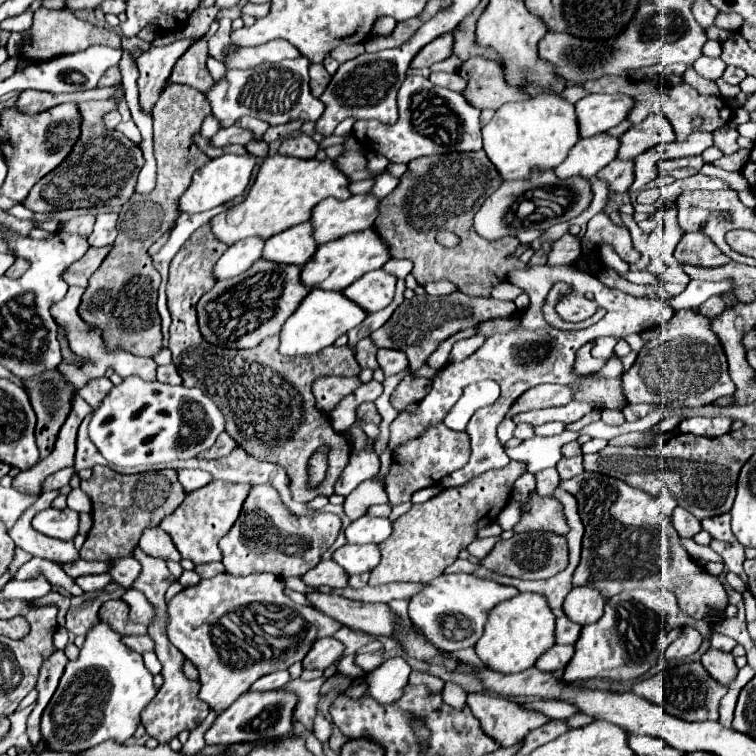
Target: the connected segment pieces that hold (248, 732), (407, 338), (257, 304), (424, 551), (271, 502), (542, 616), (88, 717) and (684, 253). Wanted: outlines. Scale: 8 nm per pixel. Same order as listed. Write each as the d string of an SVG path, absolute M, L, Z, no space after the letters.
M248 690L244 696L236 698L236 702L216 718L212 728L206 732L206 742L208 744L240 744L240 742L282 738L294 726L296 704L298 704L298 696L292 690L268 690L268 692Z
M452 292L448 296L414 296L412 300L404 300L398 310L390 316L390 320L372 332L372 342L378 348L392 348L392 350L404 350L410 360L410 368L416 370L422 364L426 364L428 356L438 348L440 342L444 342L448 336L468 328L476 326L480 322L486 322L490 318L510 316L516 312L514 302L500 302L494 298L472 298L464 296L462 292Z
M260 258L254 262L244 274L236 278L226 278L218 280L212 290L208 290L200 300L198 300L198 324L200 332L206 342L214 346L224 346L224 348L254 348L258 346L264 338L274 336L282 330L282 324L294 314L294 310L300 306L300 302L306 298L310 288L306 288L300 282L300 270L302 266L292 266L292 264L276 264Z
M510 462L506 468L490 470L472 478L460 488L446 488L438 496L430 498L424 504L414 504L410 512L398 518L392 528L394 532L380 542L382 560L370 572L370 586L380 586L388 582L430 582L440 576L454 560L458 552L466 548L474 538L476 530L488 526L496 520L500 510L508 504L510 490L520 474L526 472L526 466L520 462Z
M256 484L250 486L240 518L234 522L232 530L220 540L220 550L224 554L222 564L226 566L226 572L234 576L272 572L280 578L302 578L322 560L322 554L334 544L340 526L340 518L330 512L316 510L312 514L298 516L282 504L274 486Z
M524 592L492 608L492 612L488 614L488 622L484 626L484 634L476 644L476 654L488 668L496 672L522 672L526 668L532 668L536 660L556 644L554 628L556 616L552 614L548 600L542 594Z
M98 622L88 630L80 656L68 662L52 702L44 708L42 738L50 750L70 754L92 748L104 740L124 744L132 738L140 724L140 712L154 694L152 674L146 670L142 654L124 646L122 634L116 634L106 622Z
M686 232L674 250L674 258L678 262L702 268L716 268L730 262L730 258L722 254L706 234L700 232Z

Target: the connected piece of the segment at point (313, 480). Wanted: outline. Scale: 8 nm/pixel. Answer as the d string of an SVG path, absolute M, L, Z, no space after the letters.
M324 448L320 450L320 452L316 452L314 456L312 456L312 460L310 460L310 484L312 486L316 486L318 482L322 482L324 480L324 474L326 474L326 456L324 456L326 452L324 452Z

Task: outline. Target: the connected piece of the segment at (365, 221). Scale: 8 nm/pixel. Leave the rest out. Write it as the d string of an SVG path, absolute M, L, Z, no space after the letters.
M372 194L350 196L346 200L322 200L312 212L316 242L324 244L346 234L372 228L378 214L378 202L380 200Z

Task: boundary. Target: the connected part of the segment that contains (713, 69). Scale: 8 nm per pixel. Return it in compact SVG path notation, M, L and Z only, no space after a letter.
M700 56L696 62L694 62L694 70L708 78L708 80L718 80L724 70L726 70L726 64L720 60L720 58L706 58L706 56Z

